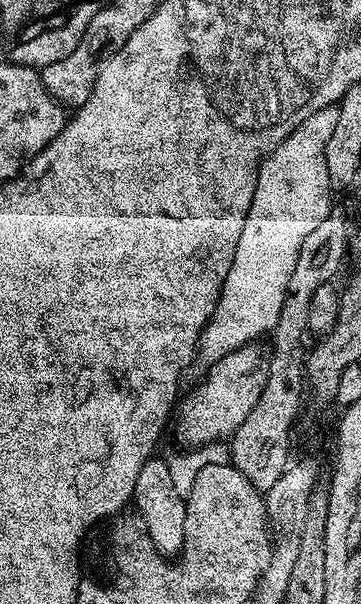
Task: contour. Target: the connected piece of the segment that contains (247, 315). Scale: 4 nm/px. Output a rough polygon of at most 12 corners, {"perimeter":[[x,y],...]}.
{"perimeter":[[338,106],[259,166],[229,277],[199,334],[203,365],[275,330],[305,237],[333,210],[303,179]]}

